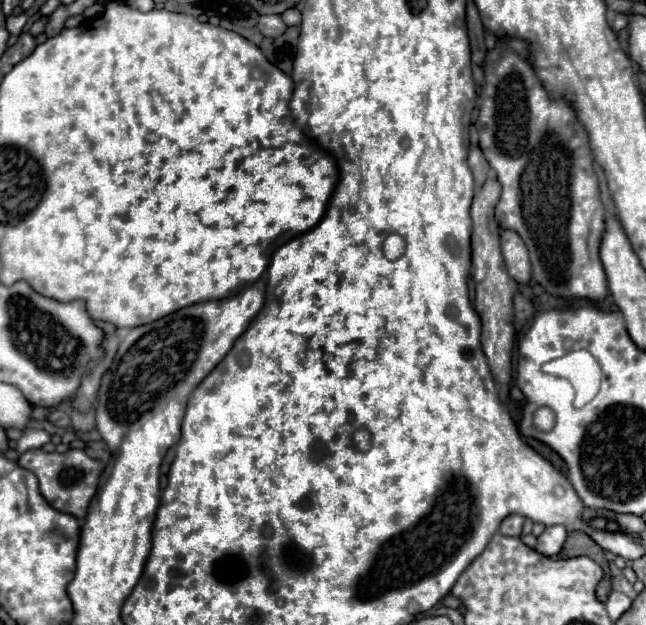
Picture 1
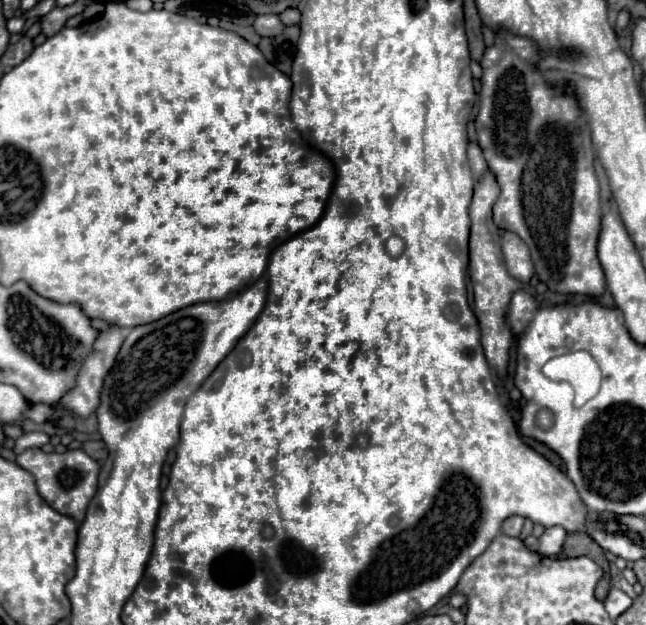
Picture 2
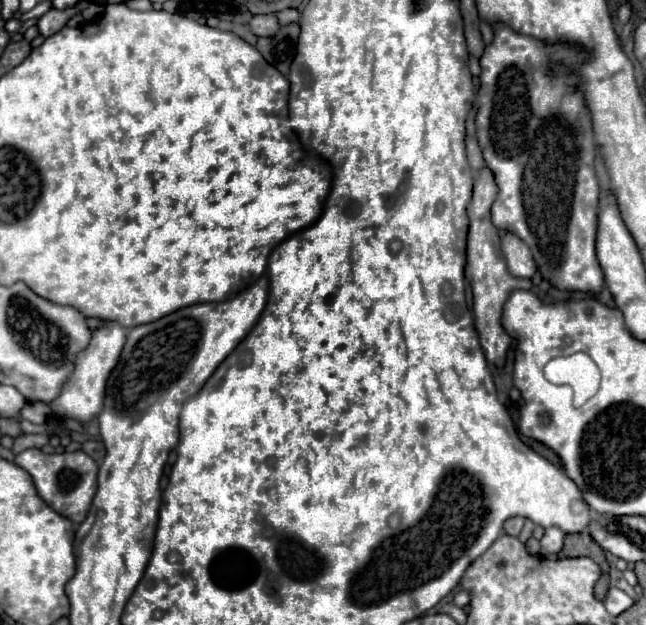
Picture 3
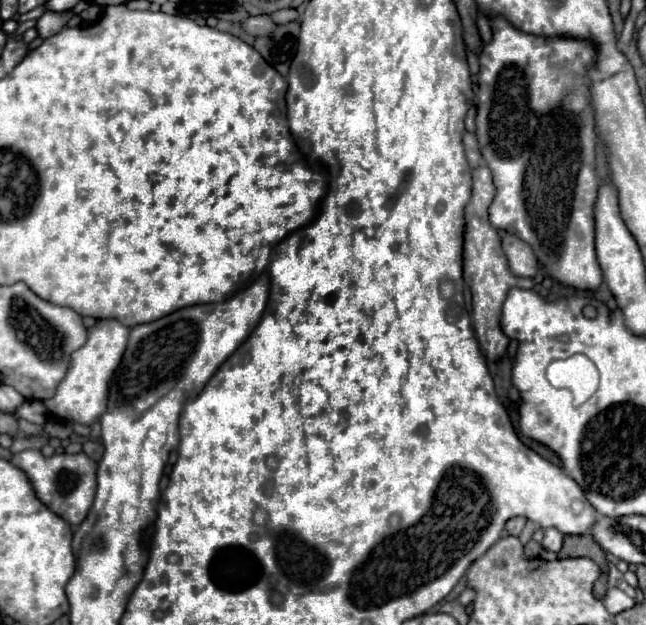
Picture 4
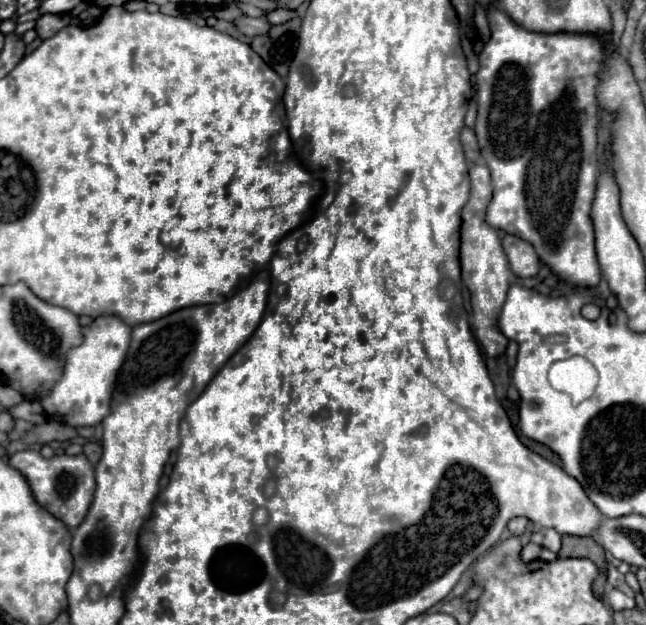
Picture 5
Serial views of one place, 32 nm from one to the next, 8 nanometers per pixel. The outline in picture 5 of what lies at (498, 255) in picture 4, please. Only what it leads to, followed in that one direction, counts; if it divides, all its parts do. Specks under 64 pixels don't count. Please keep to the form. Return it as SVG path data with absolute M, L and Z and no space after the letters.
M470 164L470 200L462 208L462 226L460 226L460 266L462 266L462 282L470 290L472 300L472 332L482 344L484 352L490 358L496 358L504 354L508 338L502 336L502 332L496 328L498 312L502 310L502 304L506 300L508 286L516 280L516 276L510 272L506 254L502 250L498 232L484 222L486 206L492 198L492 186L490 186L490 172L484 164Z

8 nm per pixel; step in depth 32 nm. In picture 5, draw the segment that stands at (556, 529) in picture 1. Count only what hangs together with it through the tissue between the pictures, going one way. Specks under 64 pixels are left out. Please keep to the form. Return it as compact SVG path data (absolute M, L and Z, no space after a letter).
M546 530L544 532L544 542L542 542L542 546L544 548L548 548L548 550L552 550L552 552L558 552L560 550L560 534L556 532L556 530Z

